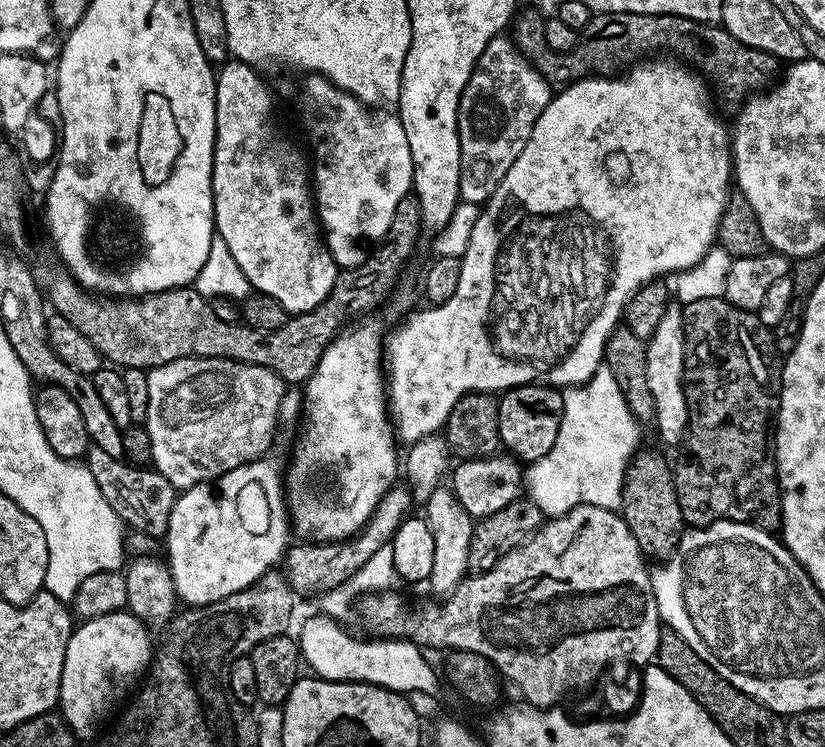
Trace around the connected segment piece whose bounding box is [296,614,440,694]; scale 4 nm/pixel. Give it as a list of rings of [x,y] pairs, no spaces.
[[[327,614],[319,615],[303,622],[296,640],[305,665],[309,665],[319,679],[373,684],[401,694],[439,692],[440,680],[419,645],[406,638],[360,640],[346,632],[337,619]]]

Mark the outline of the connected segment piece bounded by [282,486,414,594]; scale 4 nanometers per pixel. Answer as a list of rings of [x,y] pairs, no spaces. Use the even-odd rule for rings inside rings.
[[[392,487],[380,499],[380,504],[374,510],[374,514],[355,536],[331,544],[293,543],[285,552],[282,561],[282,571],[288,577],[288,585],[292,587],[292,591],[297,594],[316,591],[319,593],[321,590],[339,588],[341,584],[347,584],[351,576],[358,574],[358,570],[362,570],[362,566],[366,566],[366,562],[370,562],[370,558],[374,558],[374,554],[378,554],[382,546],[391,544],[400,524],[414,508],[412,493],[407,487],[400,487]]]

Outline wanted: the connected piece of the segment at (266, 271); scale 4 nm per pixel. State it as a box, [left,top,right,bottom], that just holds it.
[212,58,338,314]

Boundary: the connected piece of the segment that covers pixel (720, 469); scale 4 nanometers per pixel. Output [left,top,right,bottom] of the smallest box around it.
[675,296,784,528]

